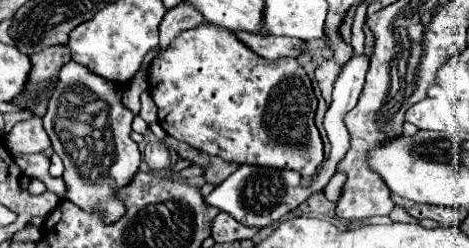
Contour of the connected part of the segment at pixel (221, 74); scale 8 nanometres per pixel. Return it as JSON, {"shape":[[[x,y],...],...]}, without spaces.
{"shape":[[[208,21],[182,31],[150,65],[148,91],[158,107],[160,127],[178,141],[184,141],[208,155],[218,155],[232,163],[250,163],[274,169],[296,169],[302,177],[312,177],[324,161],[322,139],[314,125],[316,97],[308,73],[296,59],[270,63],[248,49],[234,33]]]}

